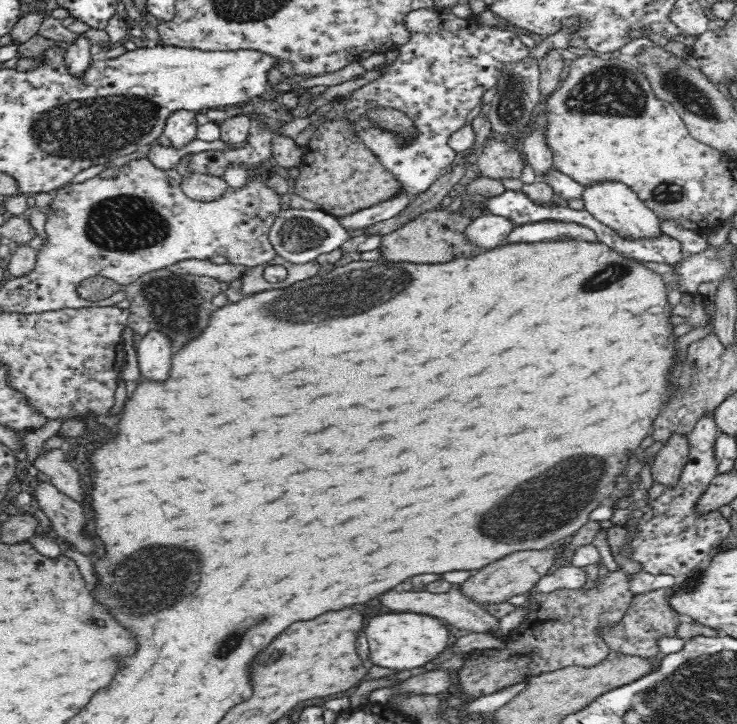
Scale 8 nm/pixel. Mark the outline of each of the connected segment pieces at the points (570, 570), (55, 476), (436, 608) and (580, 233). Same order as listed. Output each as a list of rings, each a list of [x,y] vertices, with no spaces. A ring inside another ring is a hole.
[[[566,565],[548,572],[535,584],[534,591],[550,594],[558,589],[580,589],[586,582],[586,573],[581,567]]]
[[[66,447],[42,449],[33,462],[36,474],[49,480],[60,492],[76,502],[86,500],[84,486],[80,484],[80,474],[66,459]]]
[[[454,585],[444,594],[430,594],[430,592],[386,592],[382,598],[382,604],[394,612],[418,612],[418,614],[430,614],[442,620],[446,619],[448,624],[455,626],[458,630],[470,630],[470,632],[493,633],[500,628],[500,620],[486,613],[478,603],[462,595],[459,586]]]
[[[542,220],[514,227],[514,230],[506,237],[505,242],[508,244],[538,243],[564,240],[566,237],[577,238],[586,242],[597,242],[599,240],[594,230],[586,226],[556,220]]]

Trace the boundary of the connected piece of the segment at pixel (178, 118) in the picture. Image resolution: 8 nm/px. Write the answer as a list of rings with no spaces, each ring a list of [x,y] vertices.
[[[177,110],[168,116],[163,128],[163,134],[170,140],[174,148],[188,146],[197,140],[197,125],[194,119],[196,113],[189,110]]]

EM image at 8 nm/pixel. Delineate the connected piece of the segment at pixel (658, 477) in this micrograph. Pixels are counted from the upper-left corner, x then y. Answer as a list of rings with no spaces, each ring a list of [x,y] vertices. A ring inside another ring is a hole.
[[[673,434],[653,458],[652,477],[654,482],[674,486],[688,462],[688,439],[685,435]]]

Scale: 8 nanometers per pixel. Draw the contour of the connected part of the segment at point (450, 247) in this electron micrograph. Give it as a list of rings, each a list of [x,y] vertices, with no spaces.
[[[441,207],[426,210],[420,216],[414,216],[403,227],[396,228],[394,232],[384,235],[379,245],[380,256],[403,265],[408,262],[440,264],[440,262],[454,260],[458,256],[472,256],[471,252],[474,250],[474,245],[468,242],[464,233],[471,220],[472,218],[462,215],[459,209],[452,214],[448,212],[448,209],[443,211]]]

